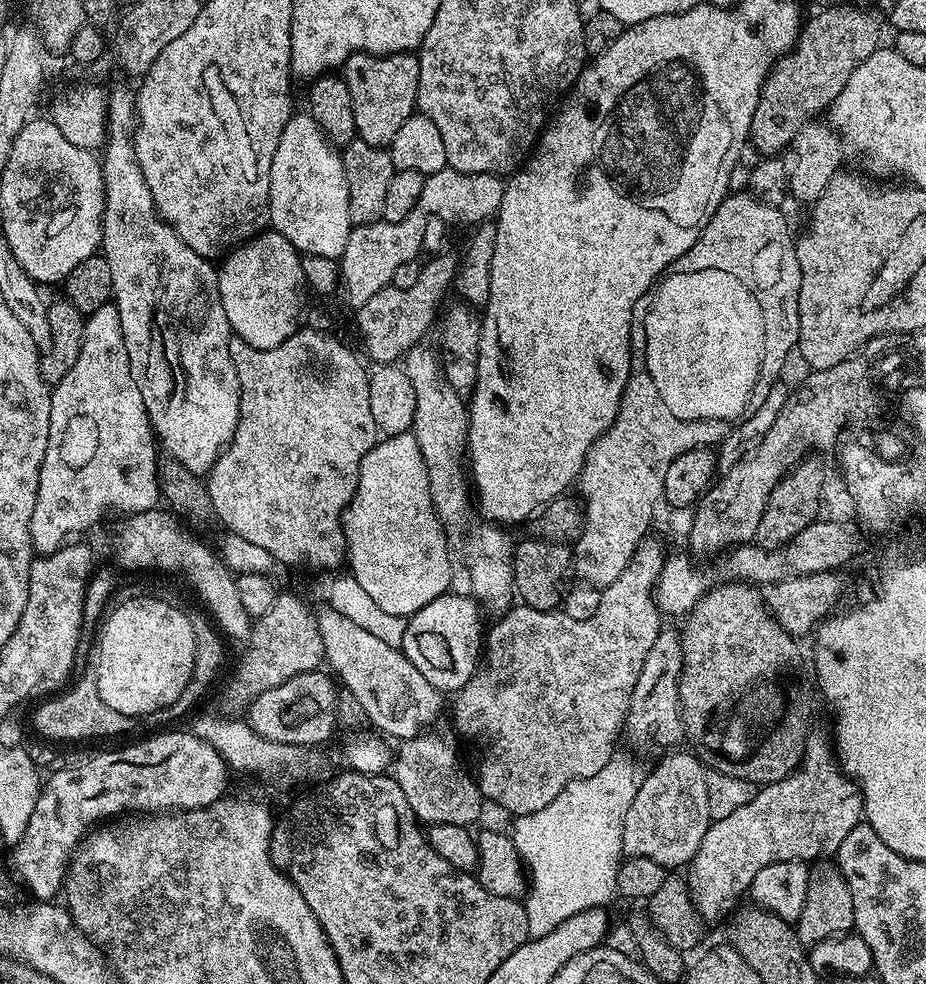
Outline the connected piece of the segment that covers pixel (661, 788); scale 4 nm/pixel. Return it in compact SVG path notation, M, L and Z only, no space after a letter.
M680 751L665 755L668 757L645 775L630 810L626 810L622 830L625 857L650 858L650 862L658 862L666 870L683 869L692 861L713 821L706 799L705 765L691 751Z

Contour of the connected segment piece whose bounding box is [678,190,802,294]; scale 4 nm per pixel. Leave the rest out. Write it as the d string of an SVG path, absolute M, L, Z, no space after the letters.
M733 191L724 197L723 202L718 206L718 210L714 210L710 222L706 222L698 242L694 242L694 246L690 246L690 250L686 250L686 254L682 254L682 258L678 258L680 264L712 264L712 268L728 268L728 272L736 272L736 276L740 276L740 280L744 280L744 282L750 280L748 274L758 276L756 270L764 268L766 276L782 278L782 286L788 286L788 294L792 294L794 290L800 290L802 274L798 266L796 240L794 235L792 236L791 230L788 229L787 218L774 205L767 204L767 199L754 196L751 191L743 191Z

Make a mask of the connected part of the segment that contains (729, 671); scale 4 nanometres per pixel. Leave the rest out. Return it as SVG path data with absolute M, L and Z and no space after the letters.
M743 582L727 583L709 587L683 621L680 720L684 723L687 743L692 743L691 751L711 771L742 778L754 786L773 784L799 768L804 759L814 688L804 677L797 637L772 617L761 589Z

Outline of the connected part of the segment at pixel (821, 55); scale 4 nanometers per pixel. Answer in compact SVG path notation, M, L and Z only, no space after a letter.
M828 8L825 12L818 13L809 24L807 21L801 27L800 35L796 37L796 45L792 51L785 52L768 71L768 77L764 79L760 91L758 106L754 106L750 143L761 157L779 157L780 151L783 148L785 151L791 145L794 134L798 134L802 126L831 108L834 98L842 94L842 86L846 86L850 74L854 74L854 70L862 62L866 62L866 58L870 58L870 54L874 54L881 44L880 24L876 21L875 14L864 8Z

